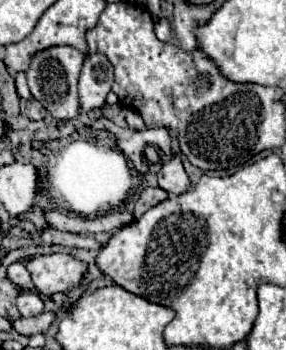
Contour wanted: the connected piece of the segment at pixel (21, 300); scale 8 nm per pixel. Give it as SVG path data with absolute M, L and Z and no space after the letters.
M19 293L17 295L17 307L19 307L19 313L23 317L27 317L29 313L39 315L39 297L33 293Z

